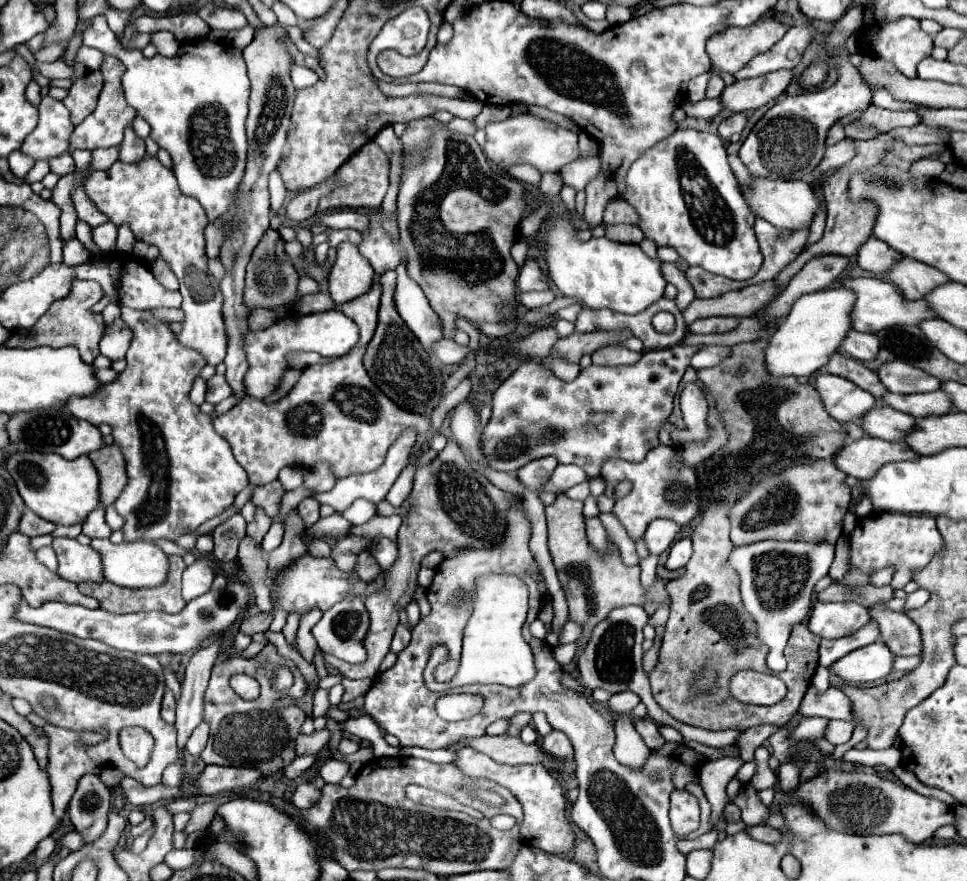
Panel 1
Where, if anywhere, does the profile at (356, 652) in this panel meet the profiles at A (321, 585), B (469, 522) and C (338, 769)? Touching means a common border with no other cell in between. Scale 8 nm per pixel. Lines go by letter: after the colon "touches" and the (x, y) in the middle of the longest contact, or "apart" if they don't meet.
A: touches (345, 598)
B: touches (362, 641)
C: apart

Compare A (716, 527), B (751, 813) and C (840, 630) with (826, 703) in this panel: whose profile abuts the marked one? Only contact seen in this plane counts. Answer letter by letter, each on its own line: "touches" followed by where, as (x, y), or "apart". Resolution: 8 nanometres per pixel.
A: touches (803, 699)
B: apart
C: apart

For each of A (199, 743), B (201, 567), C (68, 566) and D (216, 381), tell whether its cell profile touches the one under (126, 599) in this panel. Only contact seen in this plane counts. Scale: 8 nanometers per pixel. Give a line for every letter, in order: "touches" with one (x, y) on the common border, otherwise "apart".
A: apart
B: touches (181, 586)
C: touches (92, 581)
D: apart

